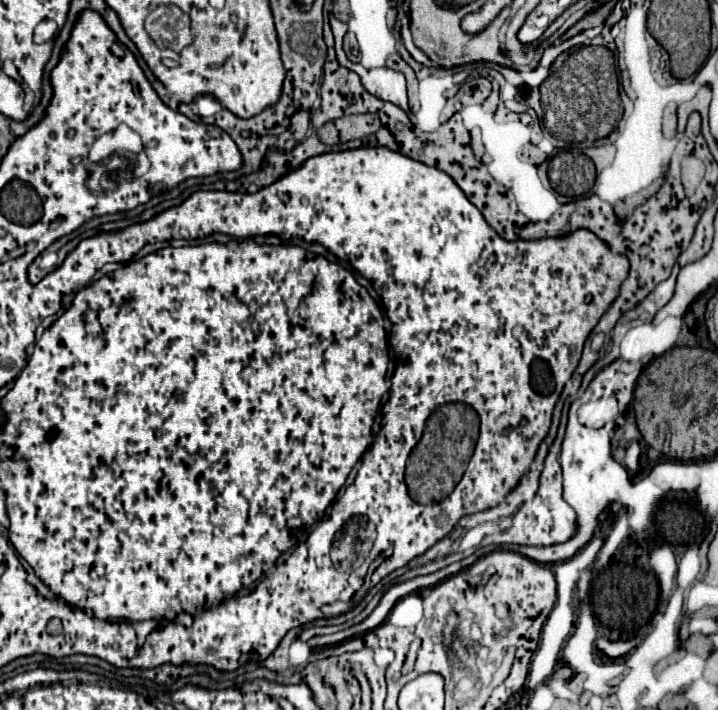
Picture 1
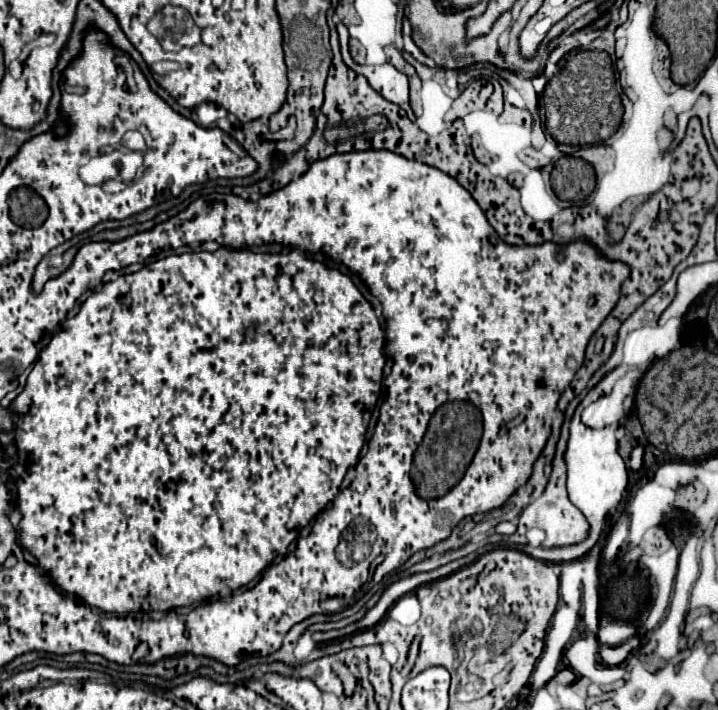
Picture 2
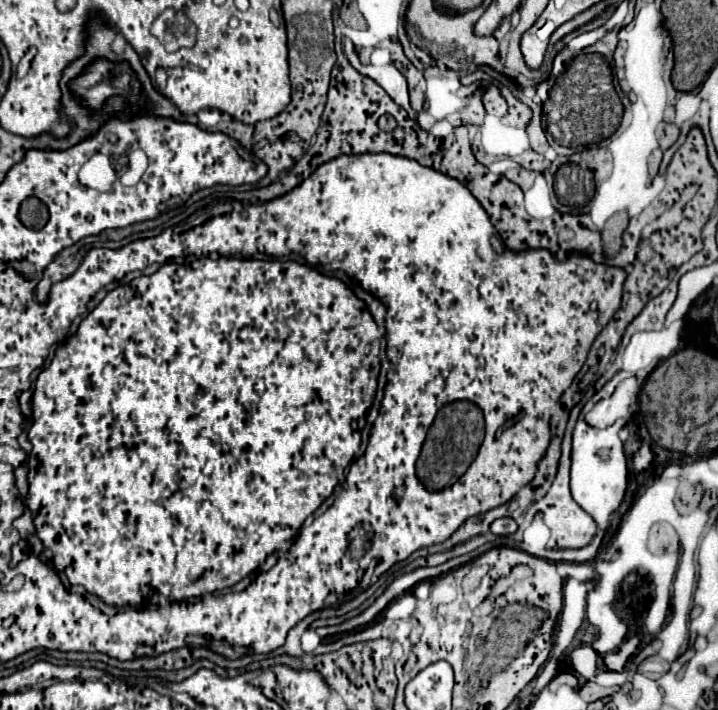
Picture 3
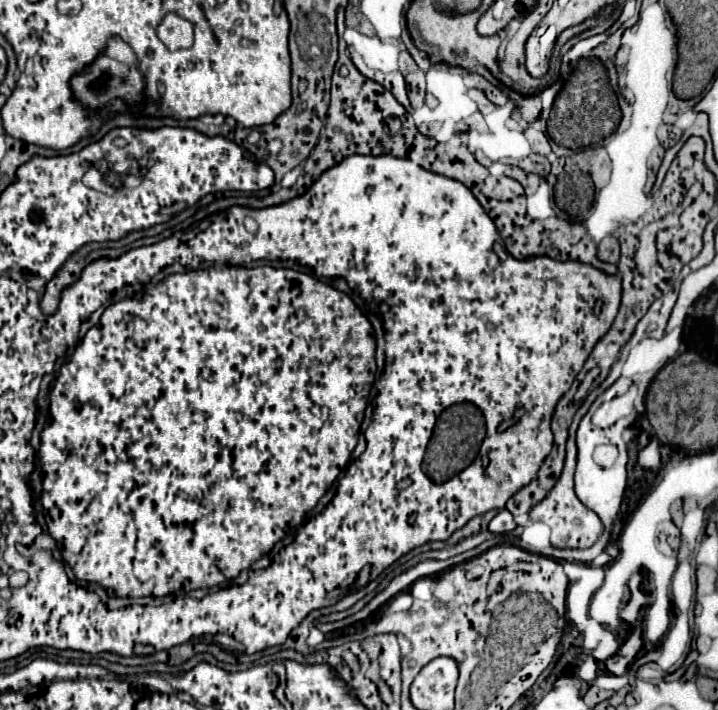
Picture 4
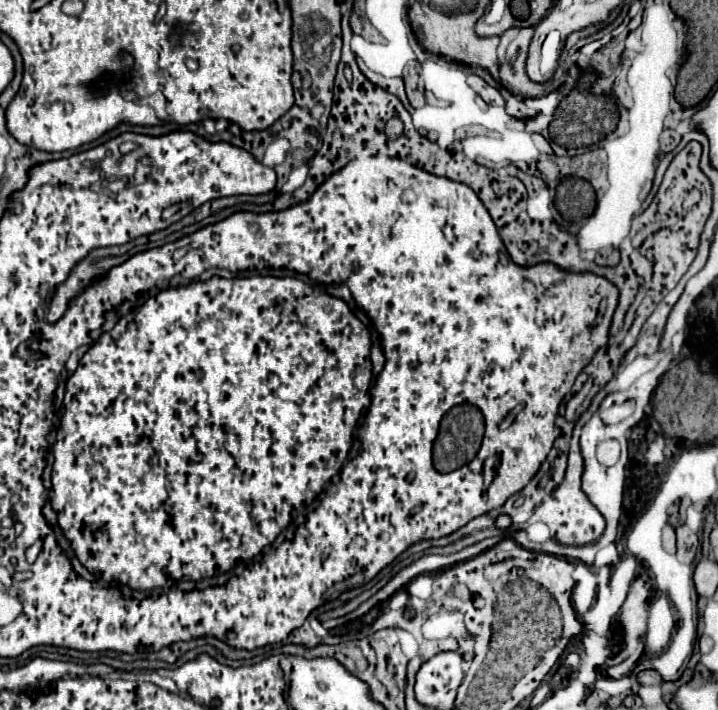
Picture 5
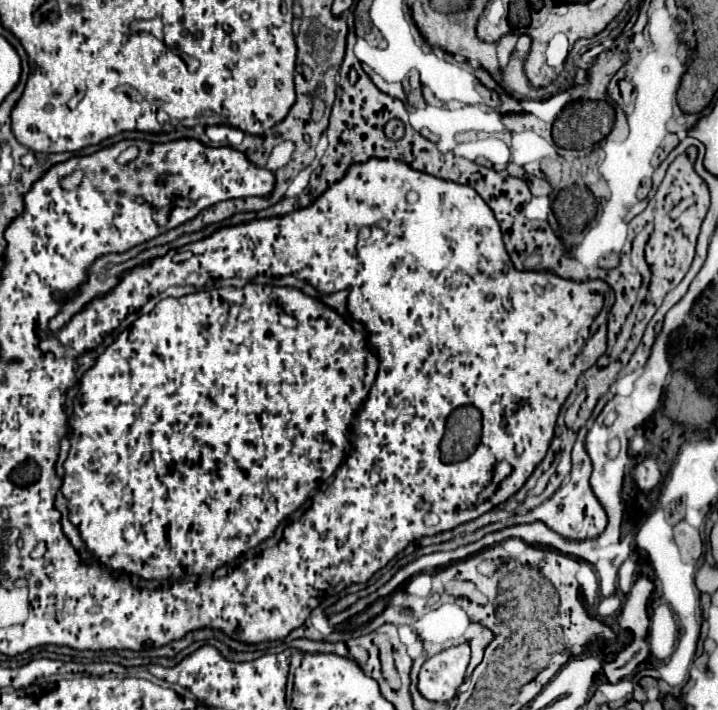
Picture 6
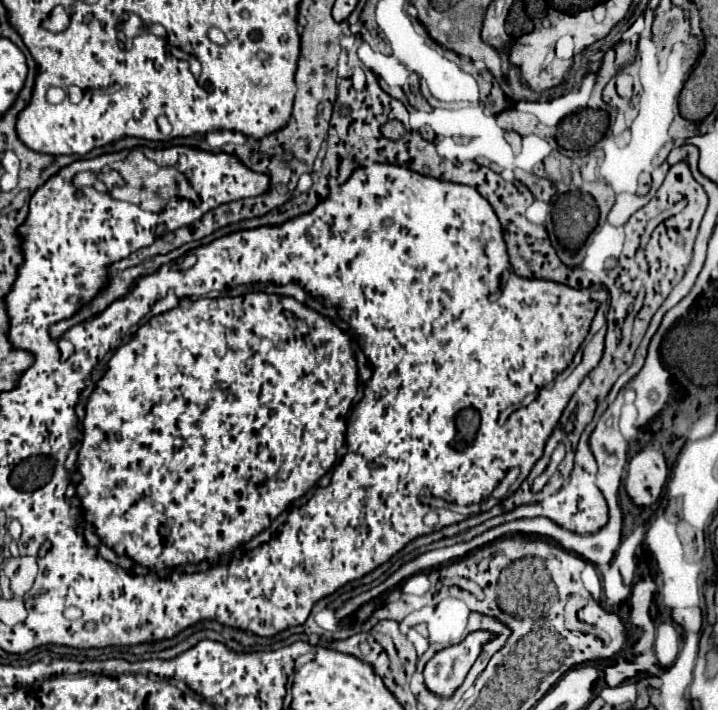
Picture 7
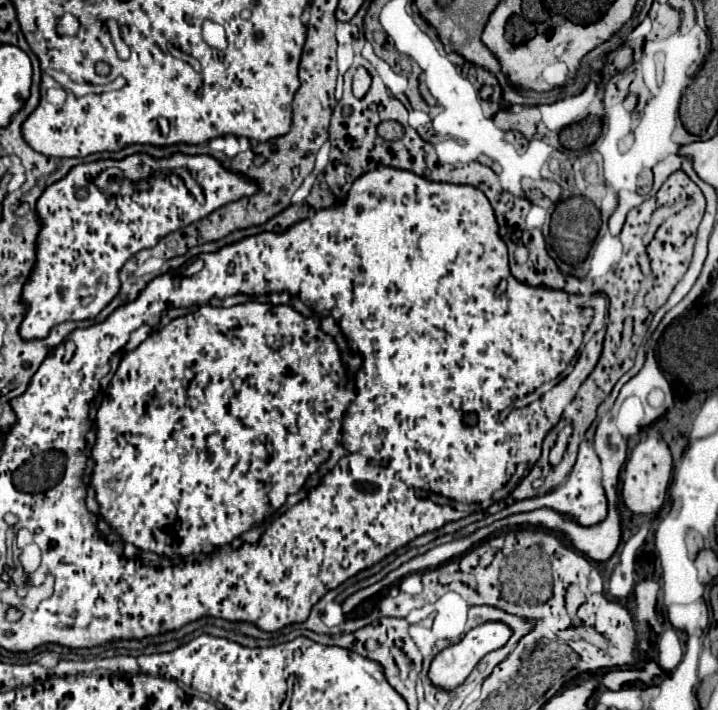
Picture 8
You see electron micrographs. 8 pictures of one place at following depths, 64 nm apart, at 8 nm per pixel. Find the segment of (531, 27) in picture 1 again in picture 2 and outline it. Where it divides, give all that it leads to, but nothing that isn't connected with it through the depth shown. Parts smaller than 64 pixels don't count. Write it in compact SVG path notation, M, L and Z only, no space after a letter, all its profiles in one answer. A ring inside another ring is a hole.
M524 28L520 38L522 38L519 39L521 54L524 54L526 58L532 58L536 54L538 44L542 42L540 36L536 36L536 28Z

